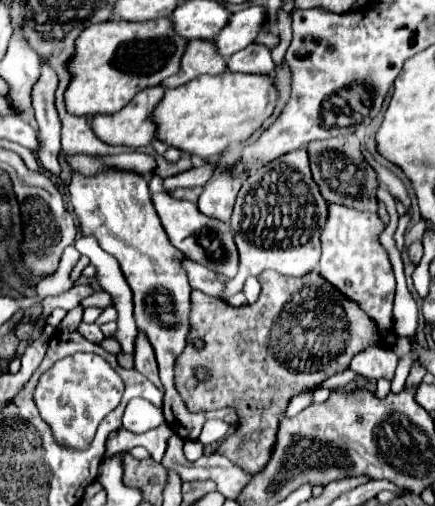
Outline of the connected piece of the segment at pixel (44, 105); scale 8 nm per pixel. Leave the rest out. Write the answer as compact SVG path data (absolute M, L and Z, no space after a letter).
M40 66L40 78L34 84L32 110L38 122L38 162L42 170L60 174L58 154L60 154L60 120L54 106L54 92L58 88L58 76L48 66Z

